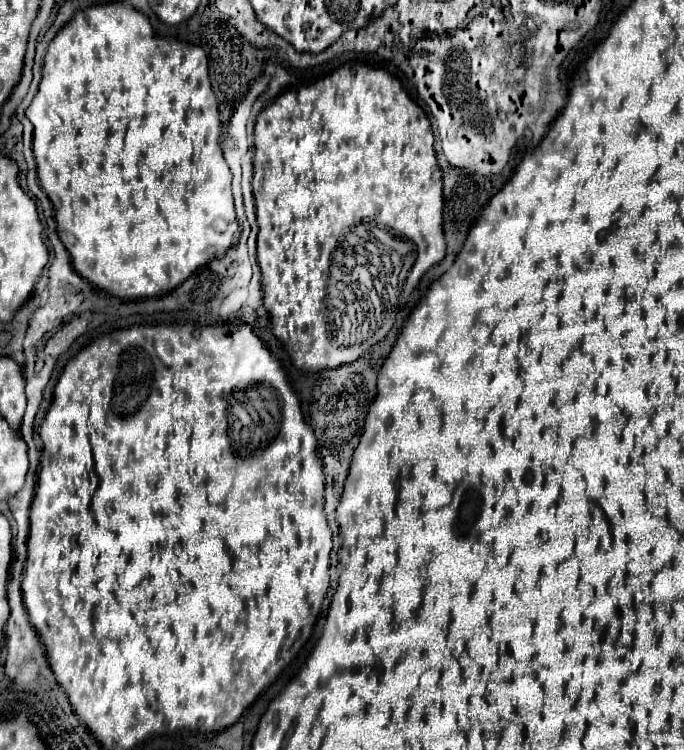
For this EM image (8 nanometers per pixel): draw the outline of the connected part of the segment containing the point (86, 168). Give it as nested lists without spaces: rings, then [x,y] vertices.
[[[100,4],[76,12],[74,18],[54,36],[54,40],[46,48],[42,74],[44,78],[40,82],[38,94],[26,110],[26,116],[34,126],[32,150],[36,158],[38,182],[54,206],[58,236],[72,256],[72,266],[84,280],[108,292],[110,296],[126,300],[164,296],[178,288],[200,268],[210,264],[214,258],[222,258],[228,248],[236,244],[234,238],[240,224],[234,212],[234,198],[230,188],[232,174],[228,164],[224,162],[220,148],[222,122],[218,112],[218,100],[212,92],[208,78],[208,57],[201,47],[157,36],[150,26],[150,20],[130,4]]]

